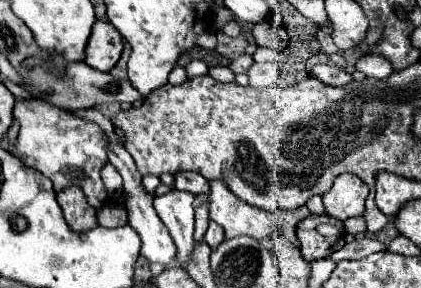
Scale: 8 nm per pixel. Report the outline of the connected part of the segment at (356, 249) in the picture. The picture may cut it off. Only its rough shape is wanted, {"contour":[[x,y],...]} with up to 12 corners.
{"contour":[[355,239],[331,259],[363,259],[381,251],[383,245],[373,239]]}

